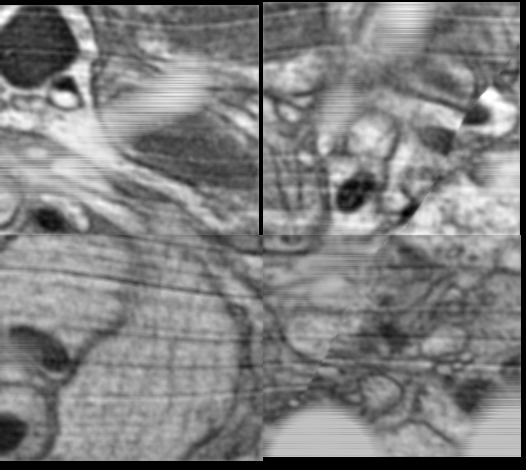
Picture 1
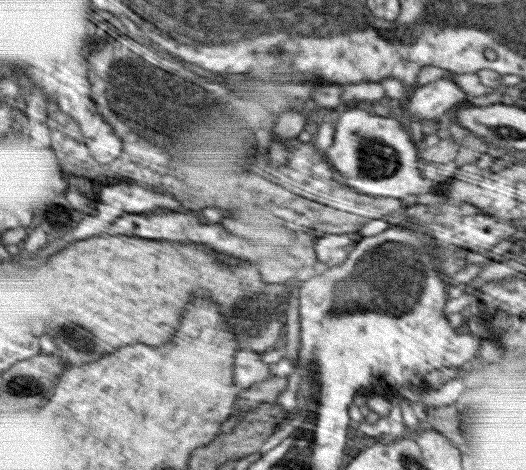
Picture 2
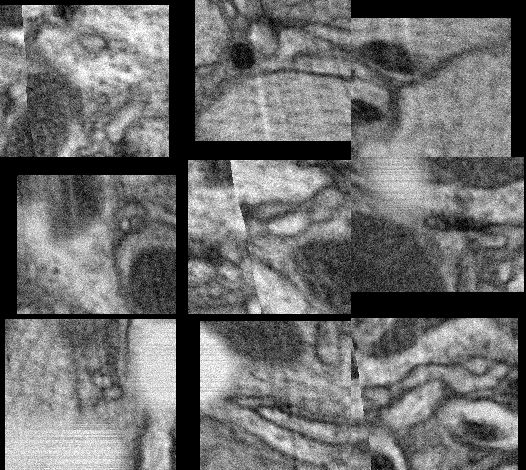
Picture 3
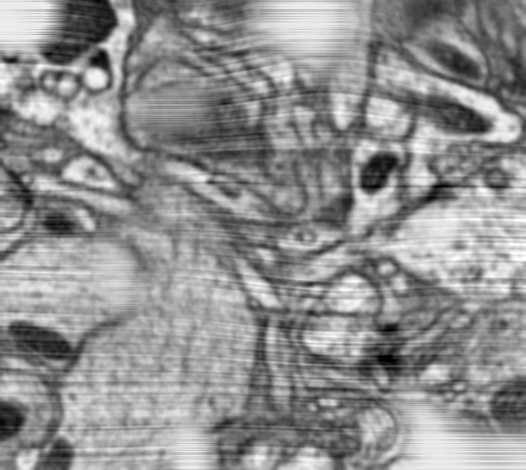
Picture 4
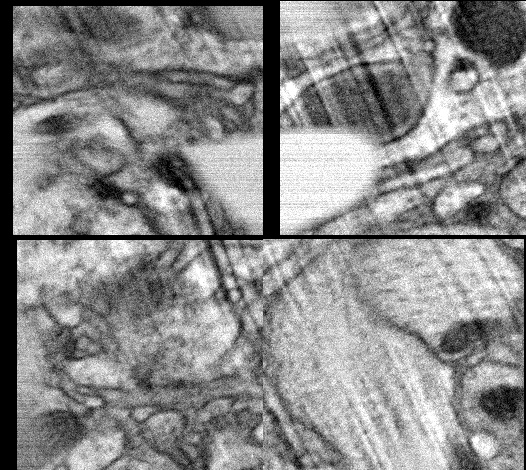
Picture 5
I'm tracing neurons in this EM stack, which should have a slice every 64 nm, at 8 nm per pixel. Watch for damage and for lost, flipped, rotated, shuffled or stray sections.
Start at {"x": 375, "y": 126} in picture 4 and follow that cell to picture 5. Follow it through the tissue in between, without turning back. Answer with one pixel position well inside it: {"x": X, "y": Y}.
{"x": 149, "y": 116}

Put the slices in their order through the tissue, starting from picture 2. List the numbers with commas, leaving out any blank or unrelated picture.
2, 3, 5, 1, 4

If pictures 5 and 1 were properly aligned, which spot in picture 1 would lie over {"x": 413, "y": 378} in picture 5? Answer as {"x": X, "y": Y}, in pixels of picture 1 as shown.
{"x": 96, "y": 399}

